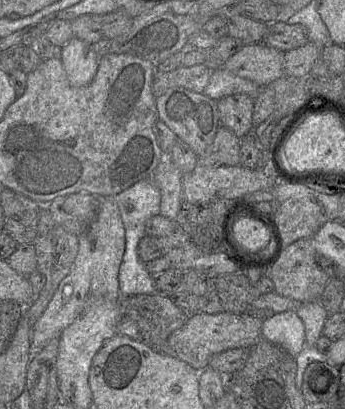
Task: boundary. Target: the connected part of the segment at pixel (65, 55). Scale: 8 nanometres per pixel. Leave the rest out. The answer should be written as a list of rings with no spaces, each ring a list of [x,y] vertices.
[[[73,37],[58,50],[67,78],[73,87],[87,86],[94,79],[99,61],[98,47]]]

